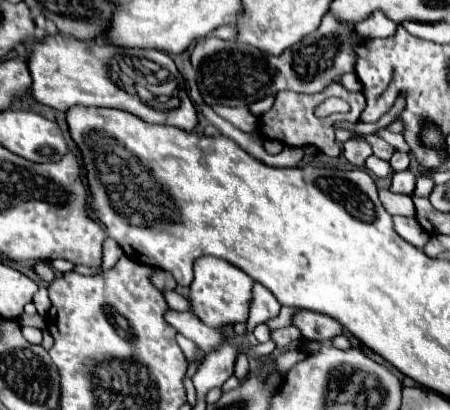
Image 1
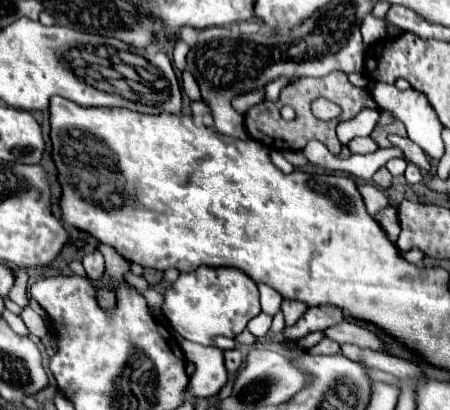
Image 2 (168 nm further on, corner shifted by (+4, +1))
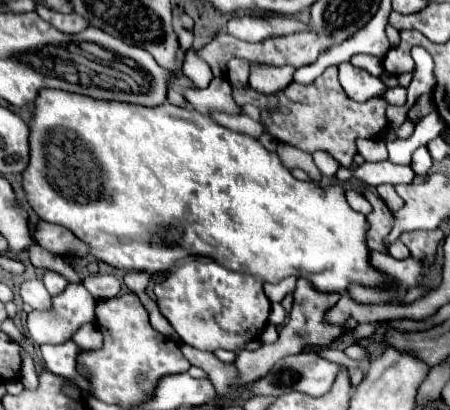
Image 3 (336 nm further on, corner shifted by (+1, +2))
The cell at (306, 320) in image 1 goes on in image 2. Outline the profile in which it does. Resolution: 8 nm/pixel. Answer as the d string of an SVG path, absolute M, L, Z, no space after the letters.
M344 320L344 322L336 324L336 326L326 328L326 330L324 330L324 336L330 338L330 340L334 340L334 342L338 342L338 344L350 342L350 344L356 344L356 346L360 346L360 348L380 350L380 346L382 346L380 338L378 338L374 332L368 332L368 330L356 326L356 324L352 324L352 322L348 322L348 320Z

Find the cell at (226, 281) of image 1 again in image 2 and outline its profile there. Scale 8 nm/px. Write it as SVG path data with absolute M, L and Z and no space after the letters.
M200 266L188 274L180 274L178 280L164 292L162 310L178 334L190 342L210 346L214 336L234 338L246 328L250 318L260 314L258 288L256 282L238 268Z

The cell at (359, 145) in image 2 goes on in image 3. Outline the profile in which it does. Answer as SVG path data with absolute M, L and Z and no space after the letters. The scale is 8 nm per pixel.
M357 139L357 149L365 161L387 161L387 149L381 139Z

